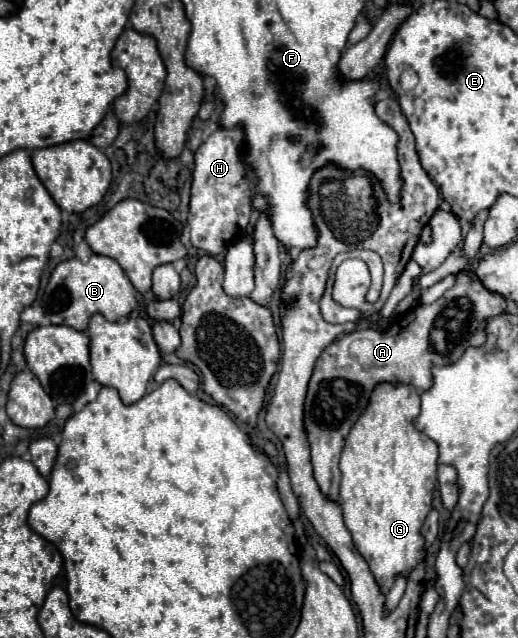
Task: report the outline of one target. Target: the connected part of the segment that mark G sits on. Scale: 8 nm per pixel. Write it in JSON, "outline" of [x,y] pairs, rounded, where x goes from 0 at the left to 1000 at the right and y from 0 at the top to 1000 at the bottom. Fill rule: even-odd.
{"outline":[[[734,599],[722,605],[714,627],[683,661],[660,715],[656,715],[656,790],[664,803],[664,821],[683,843],[683,856],[695,862],[703,878],[710,881],[722,906],[730,909],[737,928],[745,931],[764,903],[788,903],[807,878],[819,875],[819,843],[811,840],[811,824],[822,806],[834,796],[834,774],[842,762],[842,721],[846,702],[842,696],[811,680],[795,658],[811,646],[811,618],[795,602],[776,599]]]}

